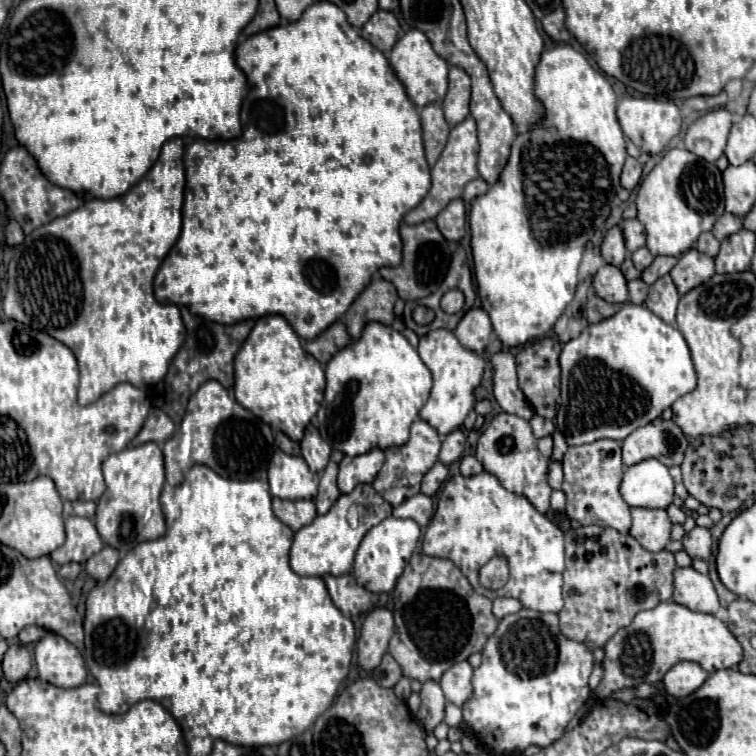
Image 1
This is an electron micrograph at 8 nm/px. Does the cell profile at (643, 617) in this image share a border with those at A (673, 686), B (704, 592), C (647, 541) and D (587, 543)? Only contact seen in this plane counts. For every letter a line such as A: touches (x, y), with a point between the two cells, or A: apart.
A: touches (688, 661)
B: touches (683, 605)
C: apart
D: touches (633, 619)

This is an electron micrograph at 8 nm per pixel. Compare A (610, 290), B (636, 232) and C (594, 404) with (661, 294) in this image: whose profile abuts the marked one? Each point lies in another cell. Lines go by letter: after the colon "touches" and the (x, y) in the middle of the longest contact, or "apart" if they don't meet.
A: apart
B: apart
C: touches (657, 314)

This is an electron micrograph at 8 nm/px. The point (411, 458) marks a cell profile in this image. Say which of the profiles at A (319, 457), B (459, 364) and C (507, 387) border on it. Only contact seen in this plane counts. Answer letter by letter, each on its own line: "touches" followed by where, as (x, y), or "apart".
A: apart
B: touches (431, 426)
C: apart

